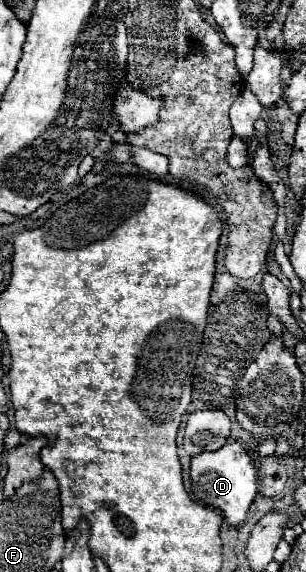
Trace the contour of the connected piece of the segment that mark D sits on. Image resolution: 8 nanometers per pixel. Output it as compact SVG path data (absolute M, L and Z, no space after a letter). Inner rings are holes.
M236 440L224 444L220 450L196 454L190 462L190 480L192 480L192 494L202 504L224 512L224 518L230 526L238 526L240 522L244 522L248 508L258 494L256 466L248 456L248 450Z

